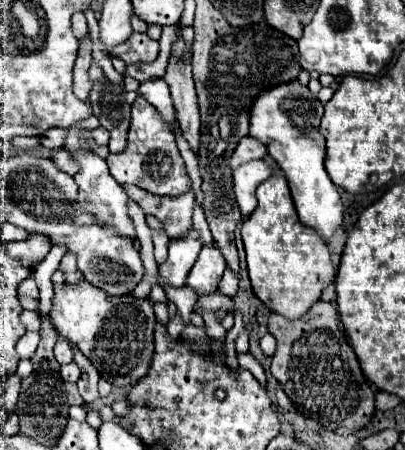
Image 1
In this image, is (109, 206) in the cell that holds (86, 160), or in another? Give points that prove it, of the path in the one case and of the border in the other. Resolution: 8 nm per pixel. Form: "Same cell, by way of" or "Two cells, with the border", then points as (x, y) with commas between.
Same cell, by way of (103, 195)

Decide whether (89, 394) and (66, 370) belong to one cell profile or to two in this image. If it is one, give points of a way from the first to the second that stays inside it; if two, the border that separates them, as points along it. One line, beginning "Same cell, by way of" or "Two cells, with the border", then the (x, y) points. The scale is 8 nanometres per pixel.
Two cells, with the border (74, 360), (82, 371), (81, 378), (77, 382)

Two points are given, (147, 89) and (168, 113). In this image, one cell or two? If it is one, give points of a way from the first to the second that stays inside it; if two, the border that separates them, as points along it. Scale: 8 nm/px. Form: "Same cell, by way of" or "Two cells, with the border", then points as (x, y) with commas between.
Same cell, by way of (161, 100)

